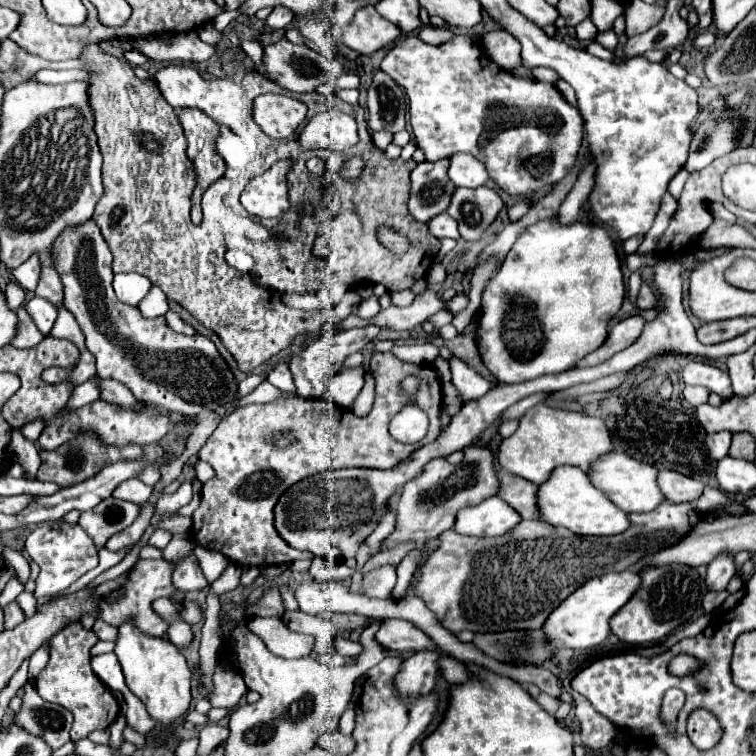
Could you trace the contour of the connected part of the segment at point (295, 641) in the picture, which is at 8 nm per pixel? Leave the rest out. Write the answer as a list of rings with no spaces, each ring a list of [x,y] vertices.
[[[251,618],[247,628],[257,634],[271,654],[279,658],[305,658],[313,652],[315,636],[293,632],[281,618]]]

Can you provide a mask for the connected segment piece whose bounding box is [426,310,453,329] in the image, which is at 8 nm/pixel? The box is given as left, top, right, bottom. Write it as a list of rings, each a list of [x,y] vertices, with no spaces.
[[[441,310],[428,318],[426,321],[429,321],[434,324],[436,329],[439,329],[445,324],[451,323],[453,320],[453,314],[449,310]]]

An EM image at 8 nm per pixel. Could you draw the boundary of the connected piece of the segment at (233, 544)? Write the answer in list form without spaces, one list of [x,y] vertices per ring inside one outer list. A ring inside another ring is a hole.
[[[375,352],[371,358],[371,374],[375,376],[375,402],[373,402],[373,410],[367,418],[355,418],[349,410],[335,406],[325,394],[321,396],[321,399],[324,400],[305,400],[319,398],[303,398],[301,394],[297,394],[297,390],[293,395],[298,396],[289,398],[285,402],[247,404],[247,406],[235,410],[231,416],[223,418],[219,422],[217,430],[209,436],[205,446],[199,450],[199,460],[211,464],[215,470],[215,476],[203,484],[201,506],[191,516],[191,520],[193,520],[191,534],[193,534],[195,542],[207,550],[225,554],[233,564],[243,566],[243,568],[251,568],[251,566],[267,568],[267,566],[277,566],[277,564],[291,564],[293,560],[301,560],[301,558],[313,558],[311,552],[291,548],[277,534],[277,530],[273,530],[273,506],[275,506],[277,498],[283,494],[283,490],[287,490],[291,484],[299,482],[301,478],[307,478],[311,474],[325,472],[325,470],[339,470],[339,468],[351,468],[351,466],[355,466],[355,468],[359,468],[359,466],[363,466],[363,468],[391,468],[397,462],[401,462],[403,458],[407,458],[413,450],[433,442],[439,436],[441,382],[439,382],[437,372],[433,370],[433,366],[401,362],[391,352]],[[405,374],[415,374],[421,378],[419,392],[417,392],[415,400],[421,406],[421,410],[425,410],[429,416],[427,436],[423,440],[419,440],[417,444],[409,444],[409,446],[395,442],[387,432],[389,420],[393,418],[393,414],[397,414],[397,410],[405,402],[401,390],[397,388],[399,382],[405,378]],[[281,432],[291,434],[293,444],[279,448],[273,440],[273,434],[281,434]]]

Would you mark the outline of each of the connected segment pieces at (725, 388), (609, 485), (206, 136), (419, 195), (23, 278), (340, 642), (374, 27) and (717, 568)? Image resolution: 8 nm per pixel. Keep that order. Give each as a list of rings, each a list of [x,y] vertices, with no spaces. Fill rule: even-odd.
[[[691,360],[683,368],[681,378],[689,386],[705,386],[711,392],[719,394],[721,398],[729,398],[729,394],[733,394],[731,382],[729,382],[729,374],[719,370],[719,368],[715,368],[715,366],[709,366],[709,364],[699,364],[699,362]]]
[[[607,452],[601,458],[593,460],[587,476],[597,490],[601,490],[615,506],[625,512],[649,512],[663,500],[661,492],[657,490],[657,470],[621,452]]]
[[[183,108],[183,110],[177,110],[177,118],[185,130],[185,138],[187,140],[187,156],[189,160],[193,162],[193,170],[195,170],[195,190],[191,194],[191,220],[195,224],[201,224],[201,196],[205,194],[205,190],[221,178],[221,174],[225,172],[225,162],[221,156],[217,156],[215,152],[215,136],[217,136],[217,124],[203,112],[203,110],[197,110],[197,108]]]
[[[437,160],[437,162],[421,162],[413,168],[411,172],[411,196],[409,196],[409,214],[417,220],[417,222],[429,222],[429,218],[441,214],[447,210],[449,206],[449,198],[453,196],[453,182],[449,182],[447,178],[447,168],[449,168],[449,160]]]
[[[33,256],[29,258],[25,264],[21,264],[17,270],[13,270],[13,276],[17,280],[17,284],[23,288],[23,290],[29,290],[33,292],[35,286],[37,286],[37,280],[39,280],[39,258]]]
[[[338,637],[334,642],[336,652],[344,656],[358,656],[363,649],[357,641],[347,640],[342,637]]]
[[[367,6],[365,10],[359,10],[359,14],[353,16],[353,22],[343,32],[343,44],[361,52],[361,54],[373,54],[389,46],[401,36],[401,30],[381,18],[373,6]]]
[[[721,554],[721,558],[715,558],[713,564],[707,566],[707,580],[705,586],[709,592],[723,592],[729,584],[729,580],[735,574],[735,564],[733,558],[727,554]]]

